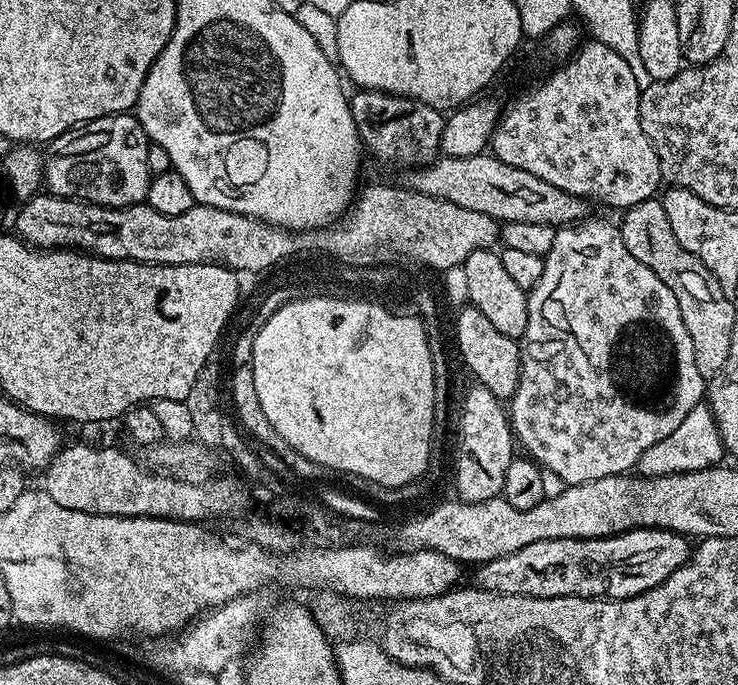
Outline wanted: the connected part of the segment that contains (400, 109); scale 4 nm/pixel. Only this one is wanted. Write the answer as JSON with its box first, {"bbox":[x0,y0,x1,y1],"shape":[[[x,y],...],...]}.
{"bbox":[348,88,446,170],"shape":[[[361,88],[351,93],[348,101],[350,114],[354,118],[354,126],[360,135],[360,143],[368,148],[384,164],[392,168],[404,168],[411,170],[423,168],[425,164],[432,163],[441,155],[440,143],[442,142],[442,130],[446,119],[445,113],[434,106],[426,106],[426,102],[411,100],[405,96],[395,96],[389,92],[379,92],[373,88]]]}

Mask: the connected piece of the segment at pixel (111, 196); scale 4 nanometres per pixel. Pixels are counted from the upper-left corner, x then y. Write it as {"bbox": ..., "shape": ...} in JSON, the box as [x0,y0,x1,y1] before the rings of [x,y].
{"bbox":[44,114,148,208],"shape":[[[132,114],[103,116],[50,141],[44,158],[44,184],[53,196],[86,200],[103,208],[125,208],[148,198],[148,135]]]}

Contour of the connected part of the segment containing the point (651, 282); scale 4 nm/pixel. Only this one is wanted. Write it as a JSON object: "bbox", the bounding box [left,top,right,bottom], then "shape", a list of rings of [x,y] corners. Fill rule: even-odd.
{"bbox":[510,219,706,485],"shape":[[[585,219],[579,224],[556,228],[554,246],[544,257],[542,278],[538,286],[528,293],[528,321],[522,337],[520,357],[520,381],[518,390],[510,401],[510,419],[515,439],[525,448],[527,455],[541,468],[558,474],[565,485],[594,482],[607,476],[623,476],[636,467],[638,458],[656,442],[662,442],[668,434],[674,434],[681,425],[680,416],[690,414],[694,406],[706,396],[706,378],[694,362],[694,346],[682,322],[682,310],[678,310],[678,298],[622,242],[622,234],[615,223]],[[636,316],[656,316],[660,324],[668,324],[668,332],[676,336],[676,348],[680,348],[680,404],[668,412],[668,416],[640,416],[636,408],[620,404],[620,396],[612,392],[608,384],[608,344],[616,336],[620,324],[636,320]]]}

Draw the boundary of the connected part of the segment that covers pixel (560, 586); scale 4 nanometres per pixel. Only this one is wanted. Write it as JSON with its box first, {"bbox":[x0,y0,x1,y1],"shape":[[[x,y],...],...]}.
{"bbox":[475,528,690,600],"shape":[[[635,528],[629,532],[620,532],[617,536],[599,536],[583,540],[582,538],[546,538],[542,542],[530,542],[530,546],[522,546],[522,550],[514,550],[514,554],[506,554],[502,558],[488,560],[485,564],[479,565],[475,569],[475,587],[484,591],[497,592],[498,594],[514,594],[515,596],[525,596],[526,598],[562,598],[563,596],[577,596],[578,598],[590,598],[591,600],[625,600],[634,598],[670,578],[674,570],[678,570],[690,559],[690,540],[687,536],[680,535],[679,532],[671,532],[668,528]]]}

